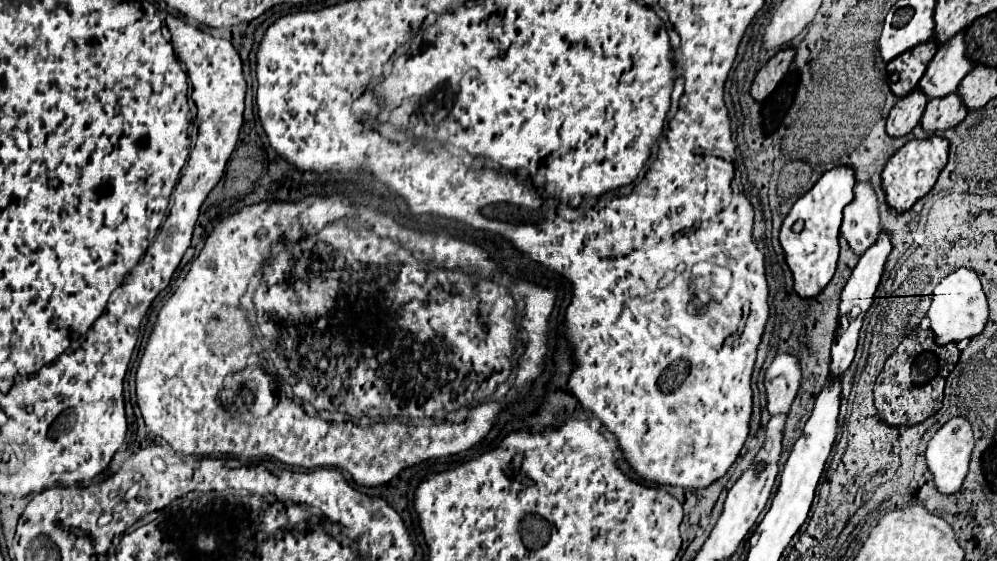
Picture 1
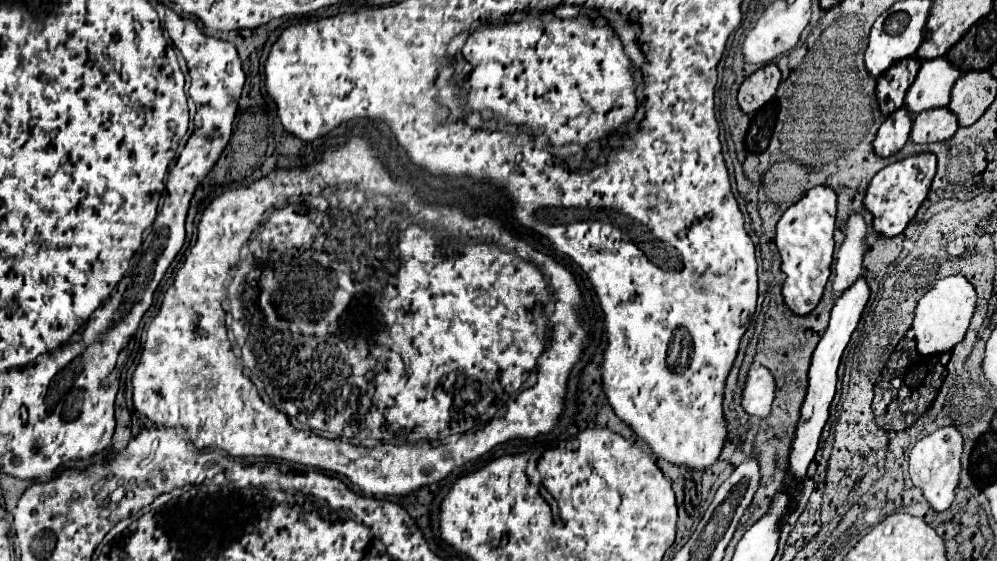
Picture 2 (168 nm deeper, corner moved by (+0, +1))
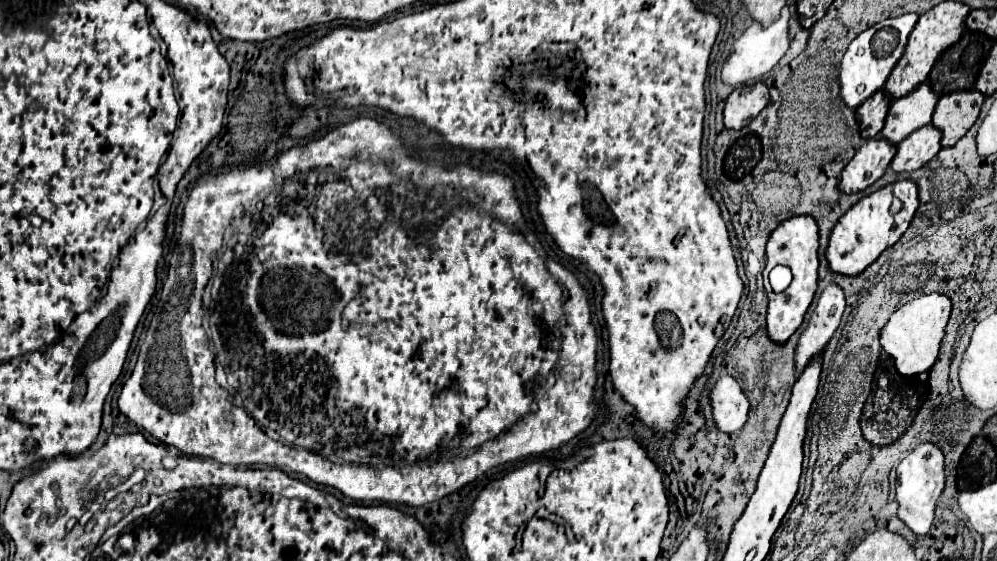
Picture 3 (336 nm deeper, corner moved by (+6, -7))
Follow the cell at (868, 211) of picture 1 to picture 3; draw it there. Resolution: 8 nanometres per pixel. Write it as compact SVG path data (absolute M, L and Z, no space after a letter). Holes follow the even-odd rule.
M836 284L828 286L824 290L824 294L820 296L816 310L810 316L808 328L804 328L802 334L800 334L800 338L798 338L796 356L794 356L796 378L800 376L800 372L804 372L804 368L816 356L820 356L820 352L826 346L826 342L832 338L834 330L840 324L844 306L846 306L846 300L844 300L842 288L836 286Z

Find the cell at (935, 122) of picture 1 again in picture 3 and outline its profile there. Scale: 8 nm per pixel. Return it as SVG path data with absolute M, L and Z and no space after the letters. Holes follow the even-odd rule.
M924 126L912 136L908 136L902 144L896 148L896 156L890 162L890 168L900 174L900 172L912 172L916 168L922 168L928 160L932 160L938 150L940 150L940 130L934 126Z

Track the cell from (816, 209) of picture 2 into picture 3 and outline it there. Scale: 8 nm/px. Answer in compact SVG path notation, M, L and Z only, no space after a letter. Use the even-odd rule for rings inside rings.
M796 216L786 222L782 222L772 234L766 244L766 268L762 272L764 276L764 288L768 294L768 314L766 314L766 334L772 342L784 344L802 324L804 314L814 298L816 282L818 282L818 226L812 216ZM784 264L792 270L792 284L780 292L774 294L768 282L768 272L776 266Z

